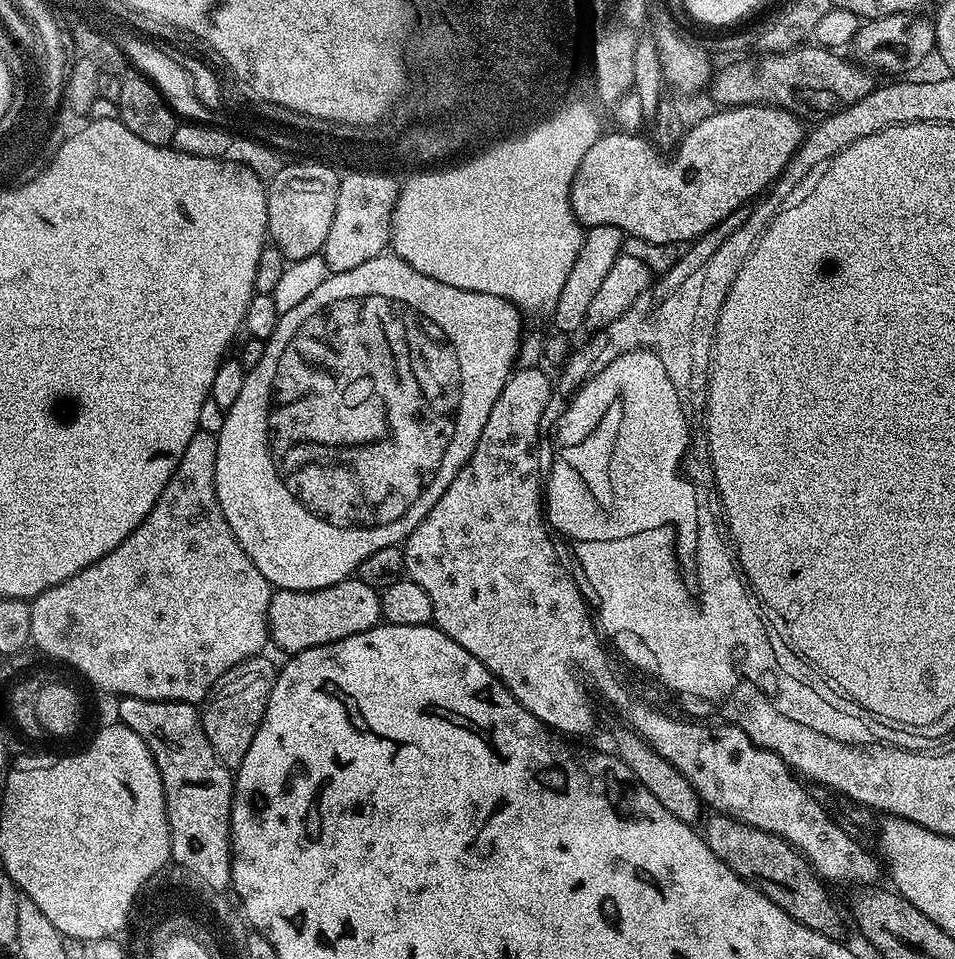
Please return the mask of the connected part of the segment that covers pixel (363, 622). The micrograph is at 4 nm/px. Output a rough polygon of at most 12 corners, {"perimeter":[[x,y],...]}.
{"perimeter":[[359,578],[273,591],[268,635],[284,654],[350,638],[381,620]]}

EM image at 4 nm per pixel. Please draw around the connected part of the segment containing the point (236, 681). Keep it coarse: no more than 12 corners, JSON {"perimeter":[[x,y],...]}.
{"perimeter":[[264,654],[226,670],[198,708],[206,738],[239,769],[278,668]]}

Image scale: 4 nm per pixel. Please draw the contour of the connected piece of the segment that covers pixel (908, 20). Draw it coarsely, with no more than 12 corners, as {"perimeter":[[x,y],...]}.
{"perimeter":[[906,12],[864,20],[855,59],[912,74],[933,55],[936,26]]}

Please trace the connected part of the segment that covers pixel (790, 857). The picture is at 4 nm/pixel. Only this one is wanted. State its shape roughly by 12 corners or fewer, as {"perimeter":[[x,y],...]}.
{"perimeter":[[713,813],[710,850],[823,937],[848,930],[825,883],[780,837]]}

